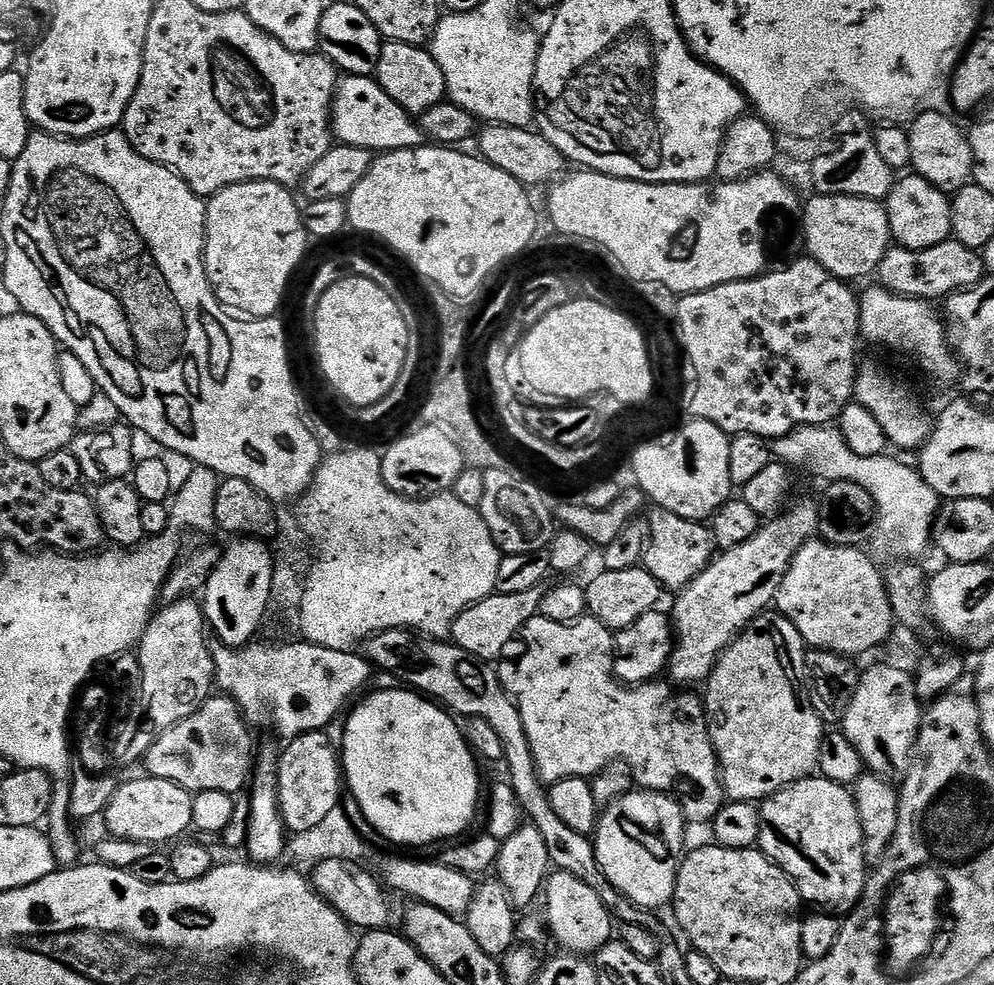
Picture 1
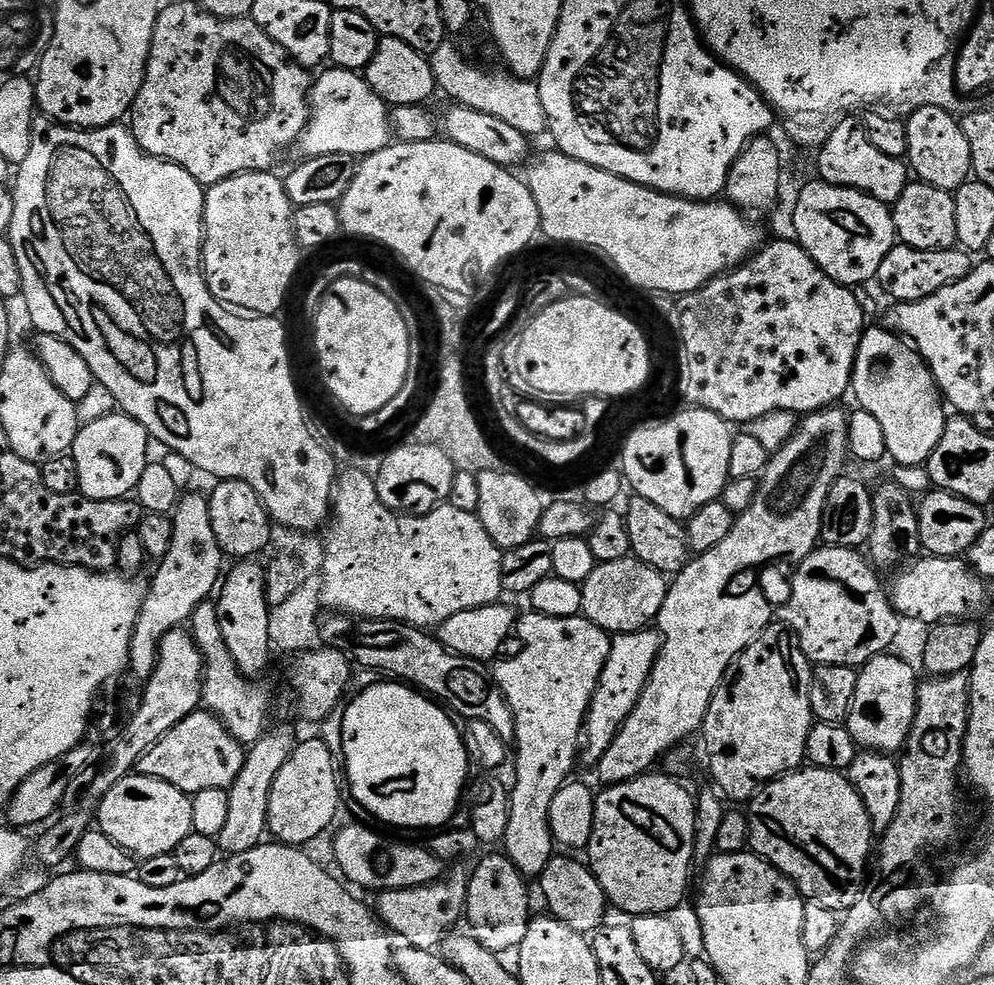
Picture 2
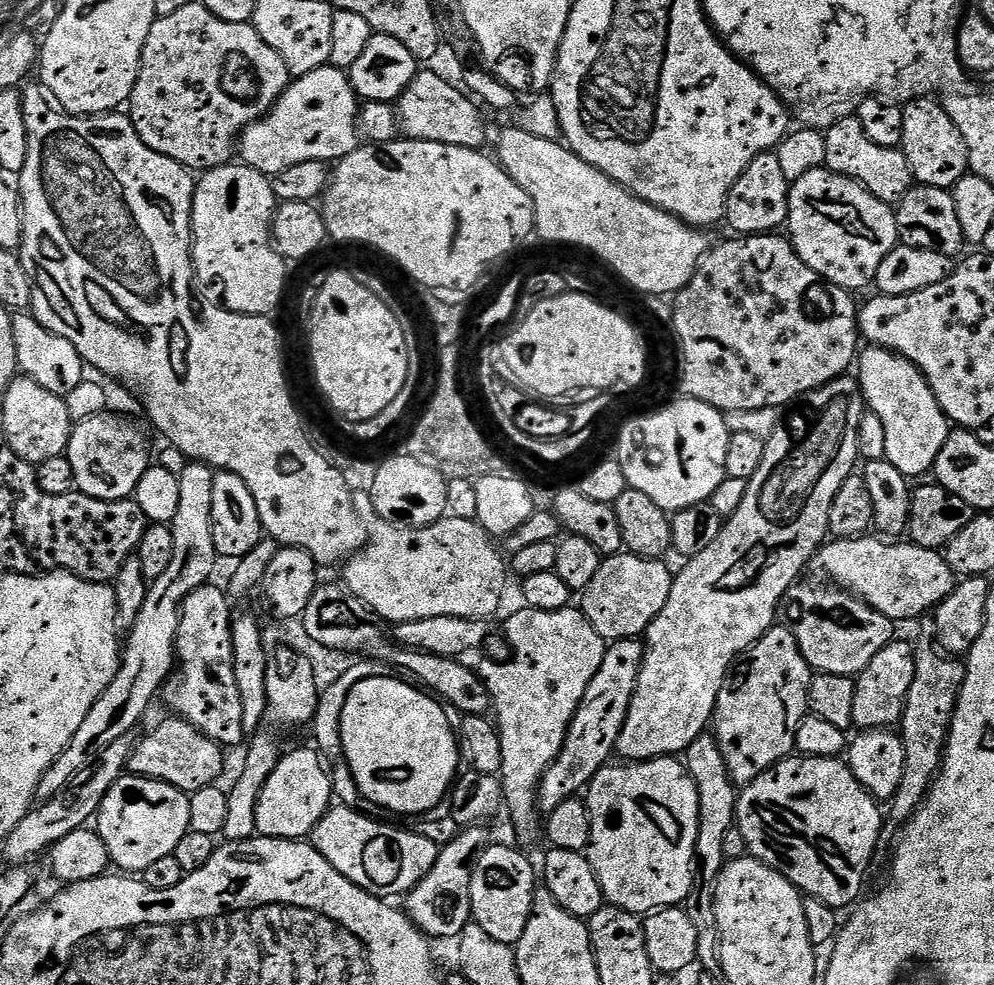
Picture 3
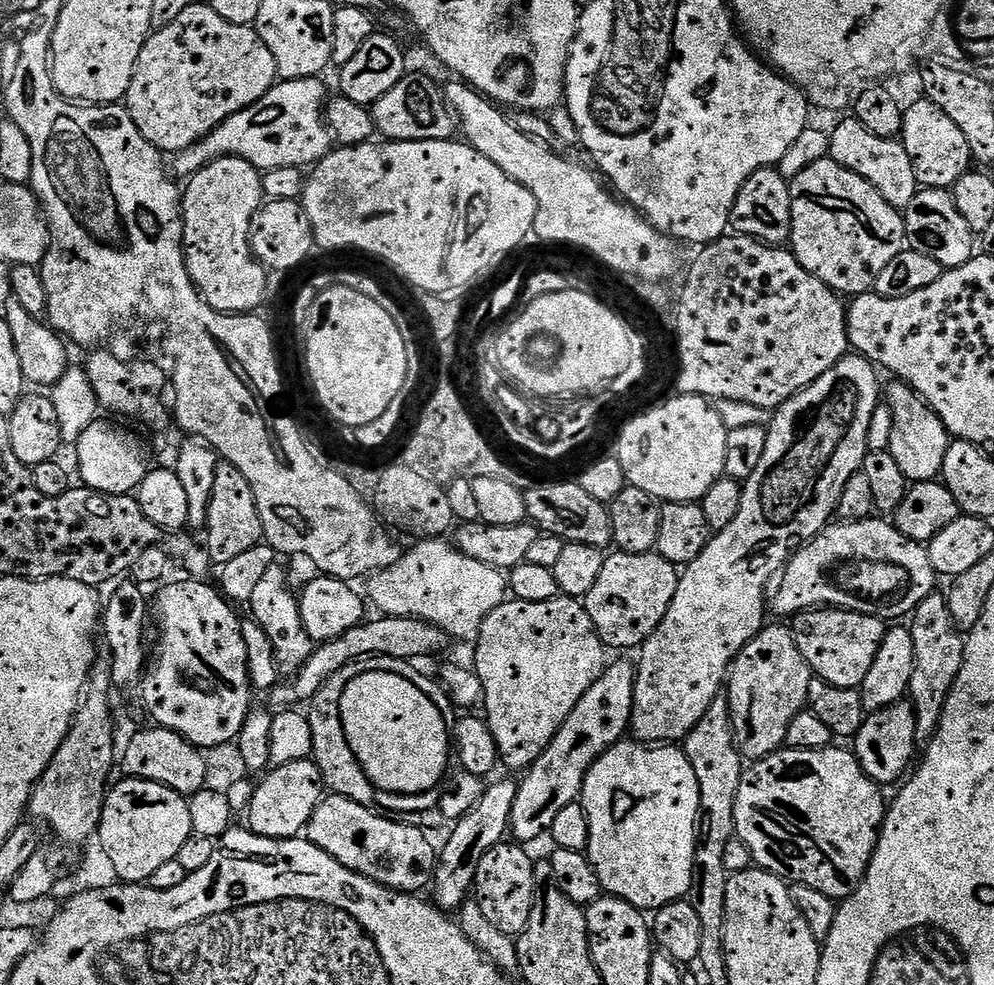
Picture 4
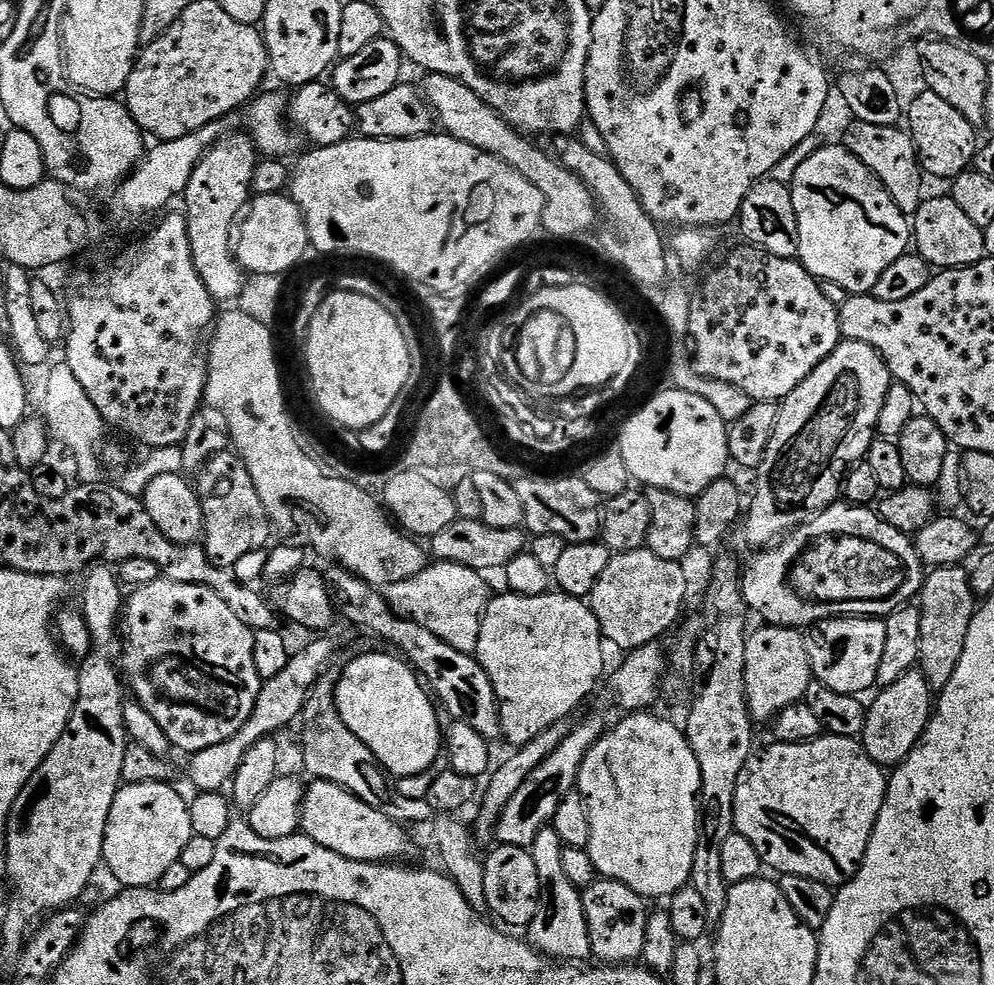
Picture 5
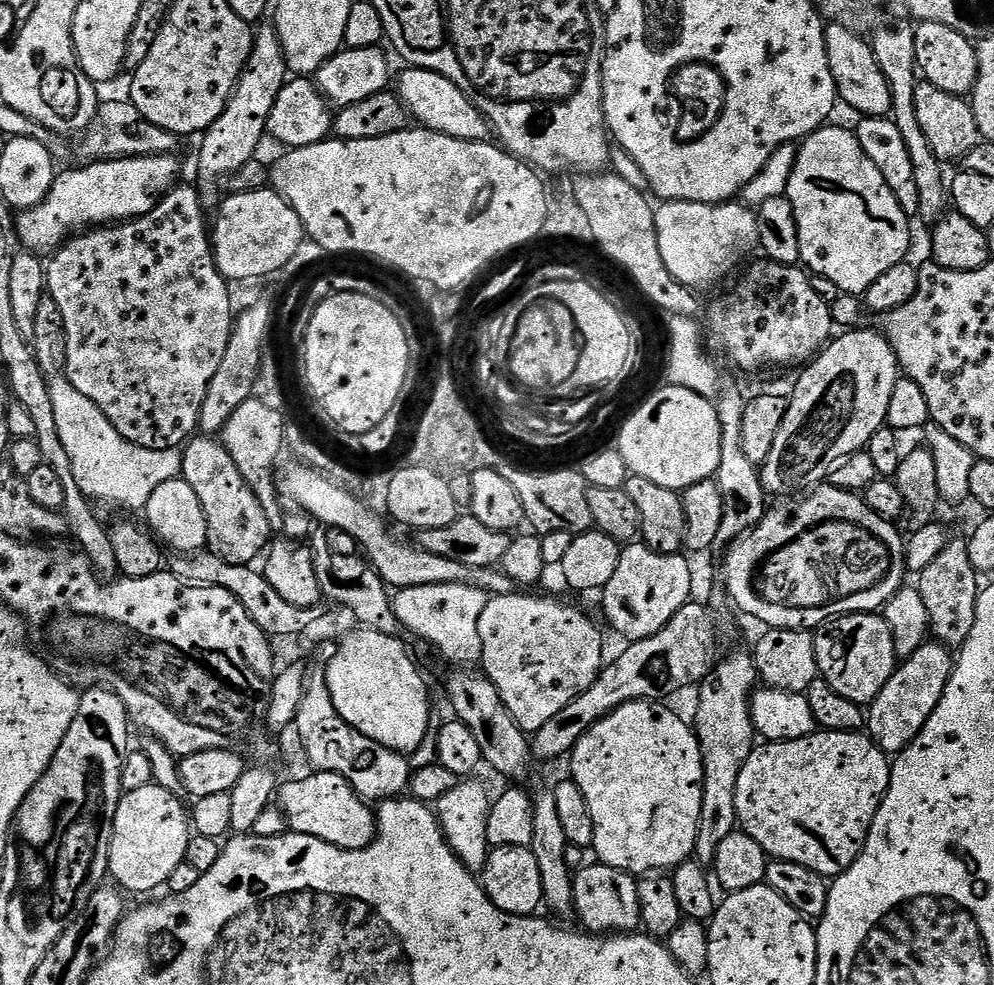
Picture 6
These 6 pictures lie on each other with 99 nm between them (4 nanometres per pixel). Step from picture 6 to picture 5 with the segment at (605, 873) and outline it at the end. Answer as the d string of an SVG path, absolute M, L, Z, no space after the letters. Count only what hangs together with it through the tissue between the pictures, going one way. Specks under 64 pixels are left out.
M598 878L583 889L586 922L590 930L592 956L608 966L628 966L642 957L642 942L646 942L646 922L650 911L643 896L634 894L622 882Z

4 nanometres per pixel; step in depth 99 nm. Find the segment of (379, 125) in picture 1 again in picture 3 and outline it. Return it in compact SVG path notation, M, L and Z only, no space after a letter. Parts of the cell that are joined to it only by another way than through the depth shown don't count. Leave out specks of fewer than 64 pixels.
M325 66L310 70L310 74L295 77L270 111L240 133L239 159L269 178L301 162L339 162L361 147L360 106L345 69Z

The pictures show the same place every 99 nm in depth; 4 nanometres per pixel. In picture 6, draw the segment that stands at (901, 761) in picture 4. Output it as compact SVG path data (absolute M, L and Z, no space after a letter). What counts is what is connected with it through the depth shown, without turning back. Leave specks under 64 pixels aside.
M939 642L924 643L897 667L890 682L882 686L878 698L872 700L866 712L867 735L883 752L898 754L906 750L914 738L918 738L930 714L934 714L938 702L942 702L942 694L946 690L946 682L950 682L953 667L953 653Z

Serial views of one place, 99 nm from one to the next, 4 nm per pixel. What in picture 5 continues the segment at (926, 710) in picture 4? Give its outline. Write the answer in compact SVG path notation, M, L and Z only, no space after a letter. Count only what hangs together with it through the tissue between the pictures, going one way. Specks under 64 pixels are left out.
M964 566L933 568L925 575L918 593L918 607L922 618L922 635L918 637L918 670L926 678L933 693L940 693L954 678L962 650L966 650L966 634L978 607L978 598L971 588L969 569Z

